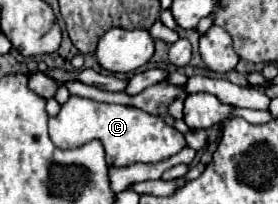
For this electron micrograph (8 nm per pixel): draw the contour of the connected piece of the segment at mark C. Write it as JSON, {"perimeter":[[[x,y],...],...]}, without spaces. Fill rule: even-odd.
{"perimeter":[[[71,96],[69,102],[61,106],[57,118],[49,118],[49,136],[57,148],[77,148],[79,144],[99,140],[105,148],[107,164],[115,168],[161,162],[175,156],[181,148],[185,148],[183,134],[163,124],[159,116],[147,114],[133,106],[103,104],[79,96]]]}

